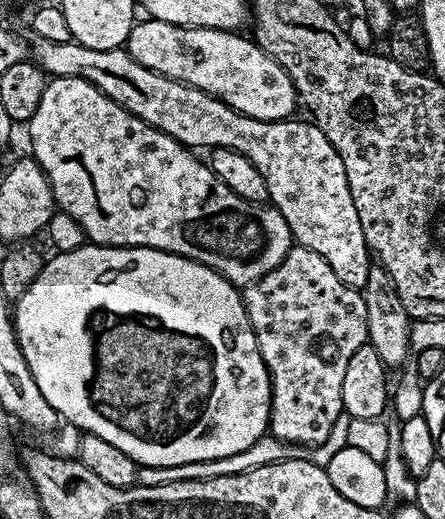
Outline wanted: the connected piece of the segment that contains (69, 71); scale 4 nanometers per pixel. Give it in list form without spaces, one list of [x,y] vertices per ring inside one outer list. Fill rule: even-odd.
[[[38,37],[32,41],[32,61],[46,75],[82,78],[95,84],[95,88],[115,100],[115,104],[127,108],[127,112],[139,116],[139,120],[159,128],[184,146],[224,148],[247,156],[247,160],[259,168],[259,176],[263,176],[267,184],[269,202],[281,213],[283,220],[287,220],[294,243],[311,248],[311,252],[319,252],[343,284],[358,288],[367,286],[371,251],[365,243],[359,212],[355,212],[355,200],[351,200],[347,172],[331,140],[327,140],[327,136],[323,136],[321,129],[312,121],[255,120],[187,82],[171,80],[158,70],[139,64],[139,60],[135,60],[125,48],[96,50],[72,40],[56,42]]]

